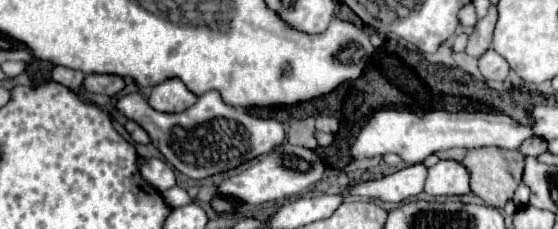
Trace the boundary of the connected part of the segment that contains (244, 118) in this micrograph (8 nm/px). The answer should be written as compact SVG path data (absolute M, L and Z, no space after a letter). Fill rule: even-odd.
M207 91L205 95L197 97L195 105L183 113L159 113L149 107L149 103L139 93L131 93L119 99L117 109L125 117L137 121L149 133L153 145L177 171L195 181L229 171L229 159L231 169L235 169L245 161L255 159L257 155L273 151L285 141L285 131L279 121L259 119L239 107L229 107L221 101L217 91Z

